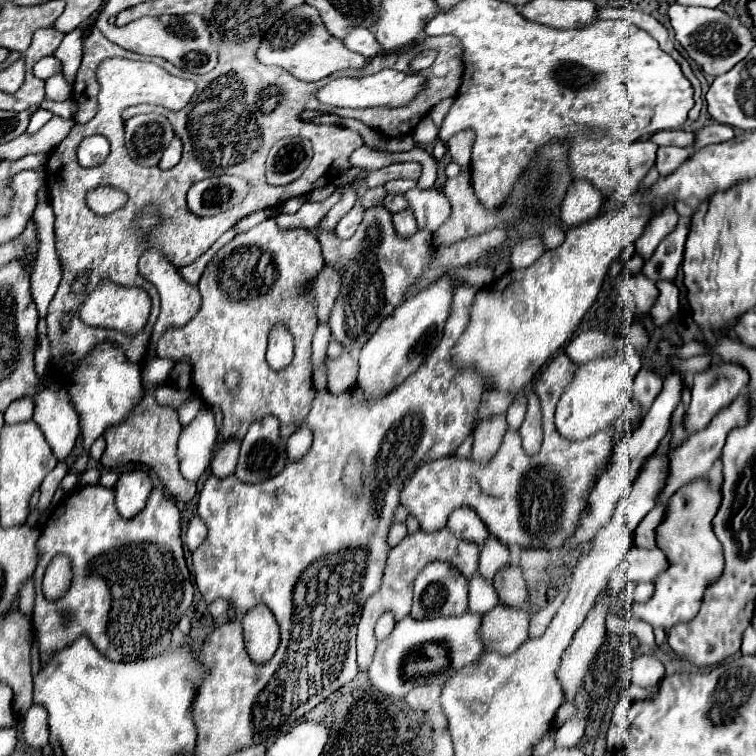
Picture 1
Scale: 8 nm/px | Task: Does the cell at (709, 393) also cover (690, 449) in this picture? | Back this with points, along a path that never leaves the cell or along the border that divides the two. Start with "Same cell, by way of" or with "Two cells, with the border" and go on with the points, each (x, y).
Two cells, with the border (687, 436), (706, 430), (706, 427), (709, 427), (710, 421), (722, 409), (731, 405), (742, 395)

